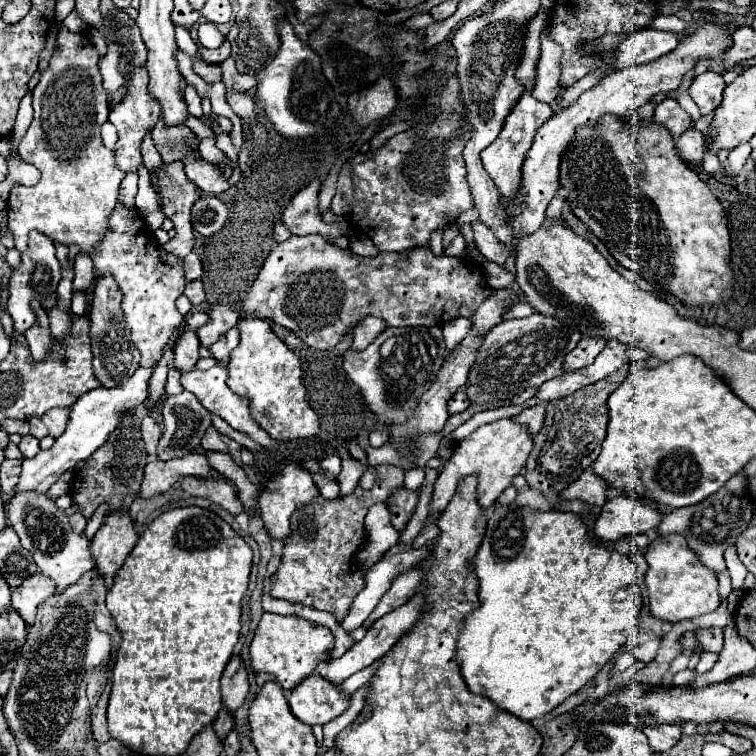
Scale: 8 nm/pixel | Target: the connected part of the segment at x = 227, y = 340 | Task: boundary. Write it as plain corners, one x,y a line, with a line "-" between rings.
232,327
218,343
214,343
209,348
212,356
218,361
227,361
231,351
238,345
240,341
240,335
238,335
238,327

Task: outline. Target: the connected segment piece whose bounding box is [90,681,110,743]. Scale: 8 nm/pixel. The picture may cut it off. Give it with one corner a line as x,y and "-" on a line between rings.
110,681
106,683
96,707
92,709
92,733
96,743
106,743
110,739
108,729
106,729
106,705
108,705
108,695
110,695

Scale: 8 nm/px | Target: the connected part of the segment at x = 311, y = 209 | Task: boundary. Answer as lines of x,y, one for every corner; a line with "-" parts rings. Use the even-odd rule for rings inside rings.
314,179
302,191
298,191
290,201
290,205
286,207
282,215
282,223
288,227
292,235
318,233
324,239
330,239
330,237
336,239
342,235
342,229
338,223
326,225
318,215
318,189
320,189
320,181

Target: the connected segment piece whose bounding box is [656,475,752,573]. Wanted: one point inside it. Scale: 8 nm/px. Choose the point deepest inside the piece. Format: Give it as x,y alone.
710,527

